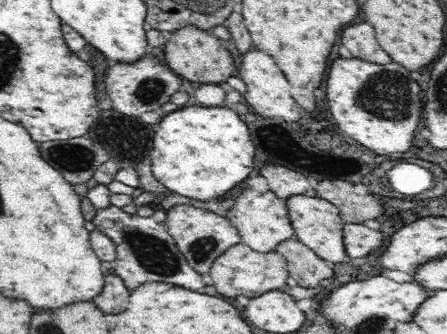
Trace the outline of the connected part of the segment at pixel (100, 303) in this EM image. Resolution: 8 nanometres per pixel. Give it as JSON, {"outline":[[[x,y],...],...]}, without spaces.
{"outline":[[[110,271],[104,278],[104,285],[101,289],[101,293],[97,295],[97,299],[93,299],[93,303],[107,315],[115,315],[115,313],[121,313],[125,311],[127,307],[127,299],[131,295],[131,289],[129,289],[119,276]]]}

